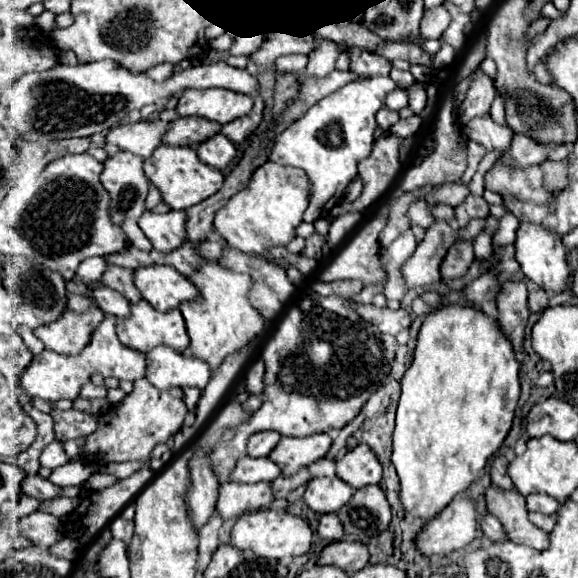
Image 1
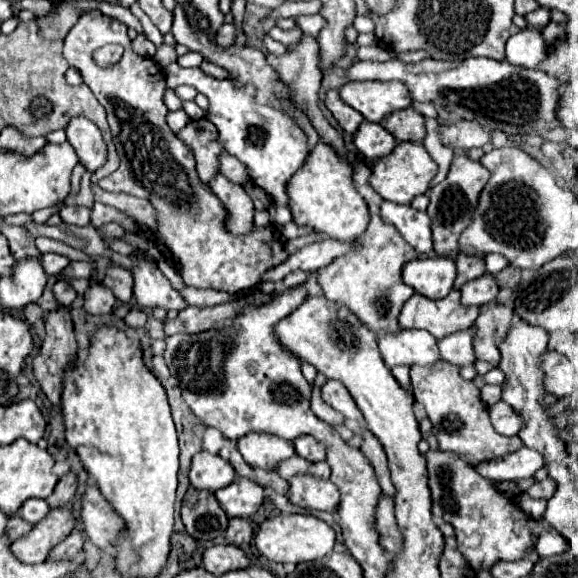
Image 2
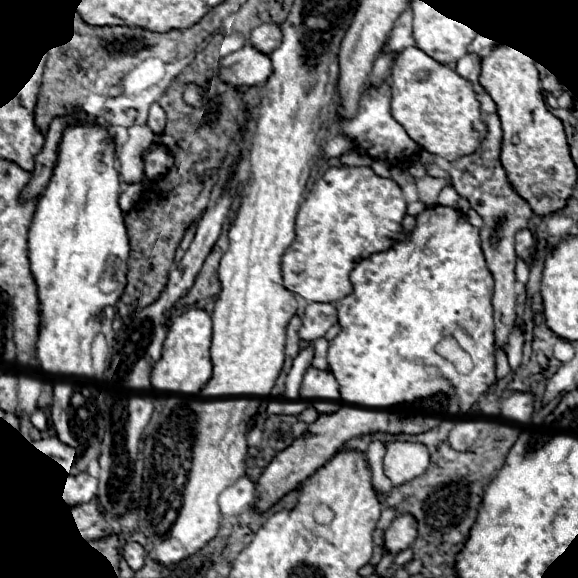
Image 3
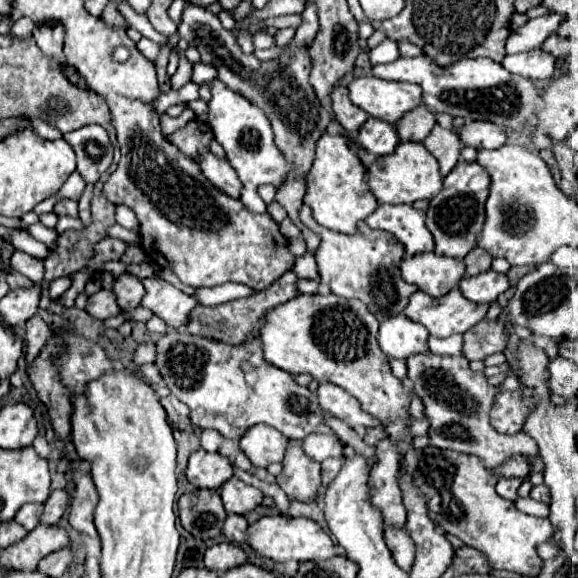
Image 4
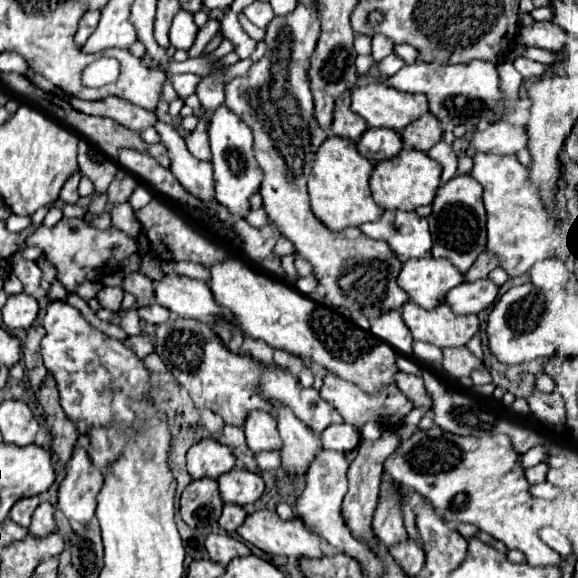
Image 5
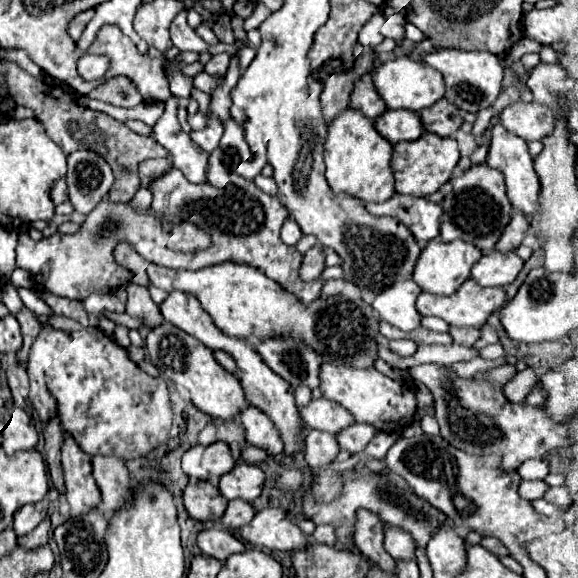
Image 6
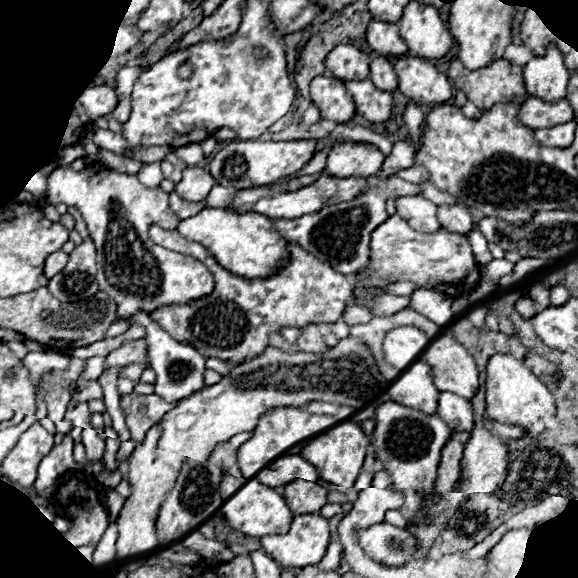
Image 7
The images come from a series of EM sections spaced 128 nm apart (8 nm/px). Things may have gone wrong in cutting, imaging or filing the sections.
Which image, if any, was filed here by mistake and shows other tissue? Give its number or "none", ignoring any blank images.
3

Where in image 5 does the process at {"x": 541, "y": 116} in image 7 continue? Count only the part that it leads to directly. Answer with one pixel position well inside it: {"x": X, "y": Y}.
{"x": 366, "y": 470}

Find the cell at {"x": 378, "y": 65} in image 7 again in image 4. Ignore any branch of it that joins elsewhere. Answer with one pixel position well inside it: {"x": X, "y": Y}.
{"x": 236, "y": 526}

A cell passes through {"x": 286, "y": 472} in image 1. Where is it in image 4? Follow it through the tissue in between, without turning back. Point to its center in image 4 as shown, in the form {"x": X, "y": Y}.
{"x": 264, "y": 445}

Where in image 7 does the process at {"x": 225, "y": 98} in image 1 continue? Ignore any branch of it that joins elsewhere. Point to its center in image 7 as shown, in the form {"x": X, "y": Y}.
{"x": 251, "y": 507}

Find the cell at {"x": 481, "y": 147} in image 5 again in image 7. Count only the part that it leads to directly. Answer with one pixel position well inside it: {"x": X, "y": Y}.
{"x": 389, "y": 544}

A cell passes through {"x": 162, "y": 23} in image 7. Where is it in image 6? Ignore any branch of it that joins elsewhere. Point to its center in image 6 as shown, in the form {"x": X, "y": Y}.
{"x": 20, "y": 433}

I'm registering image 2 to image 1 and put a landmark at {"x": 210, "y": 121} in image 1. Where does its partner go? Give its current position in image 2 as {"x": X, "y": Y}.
{"x": 376, "y": 115}

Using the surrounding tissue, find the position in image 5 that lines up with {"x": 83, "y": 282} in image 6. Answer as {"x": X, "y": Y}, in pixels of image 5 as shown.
{"x": 94, "y": 267}

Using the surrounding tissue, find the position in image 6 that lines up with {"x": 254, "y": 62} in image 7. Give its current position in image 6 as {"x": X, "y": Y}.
{"x": 125, "y": 447}

